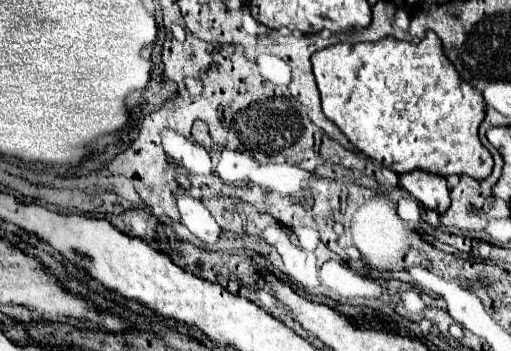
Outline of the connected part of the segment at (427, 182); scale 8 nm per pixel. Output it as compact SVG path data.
M413 170L409 174L401 174L399 180L401 186L411 196L415 196L427 210L437 210L439 214L443 214L449 208L451 198L443 176L425 170Z

